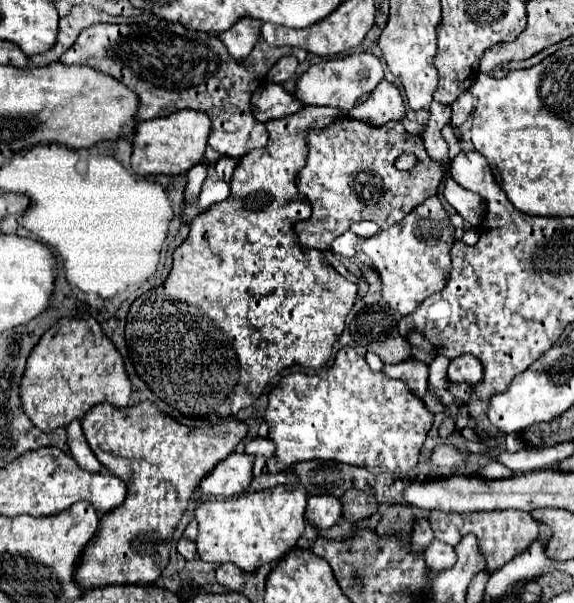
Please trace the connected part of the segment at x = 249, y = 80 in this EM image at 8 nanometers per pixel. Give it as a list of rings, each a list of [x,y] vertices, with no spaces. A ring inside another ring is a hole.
[[[150,17],[148,21],[136,23],[136,25],[90,25],[90,27],[86,27],[78,35],[76,43],[62,55],[62,63],[68,63],[68,65],[80,63],[80,65],[100,69],[102,73],[112,75],[118,81],[122,81],[126,87],[130,87],[140,99],[140,107],[138,107],[138,115],[136,115],[138,121],[166,117],[166,115],[180,111],[180,109],[204,111],[212,121],[208,145],[212,149],[216,149],[220,155],[226,155],[232,159],[242,159],[252,149],[266,147],[266,143],[268,143],[268,131],[266,131],[264,123],[258,123],[254,119],[250,99],[252,99],[252,93],[258,87],[260,79],[264,79],[268,75],[270,67],[284,55],[294,55],[298,61],[304,61],[308,53],[300,47],[272,47],[264,39],[260,39],[256,43],[254,51],[246,59],[234,59],[234,57],[230,57],[224,43],[216,35],[186,31],[182,25],[162,23],[160,19]]]

